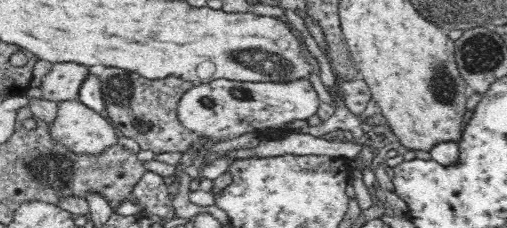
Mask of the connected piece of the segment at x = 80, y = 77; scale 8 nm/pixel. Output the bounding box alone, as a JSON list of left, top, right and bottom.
[40,63,89,102]

